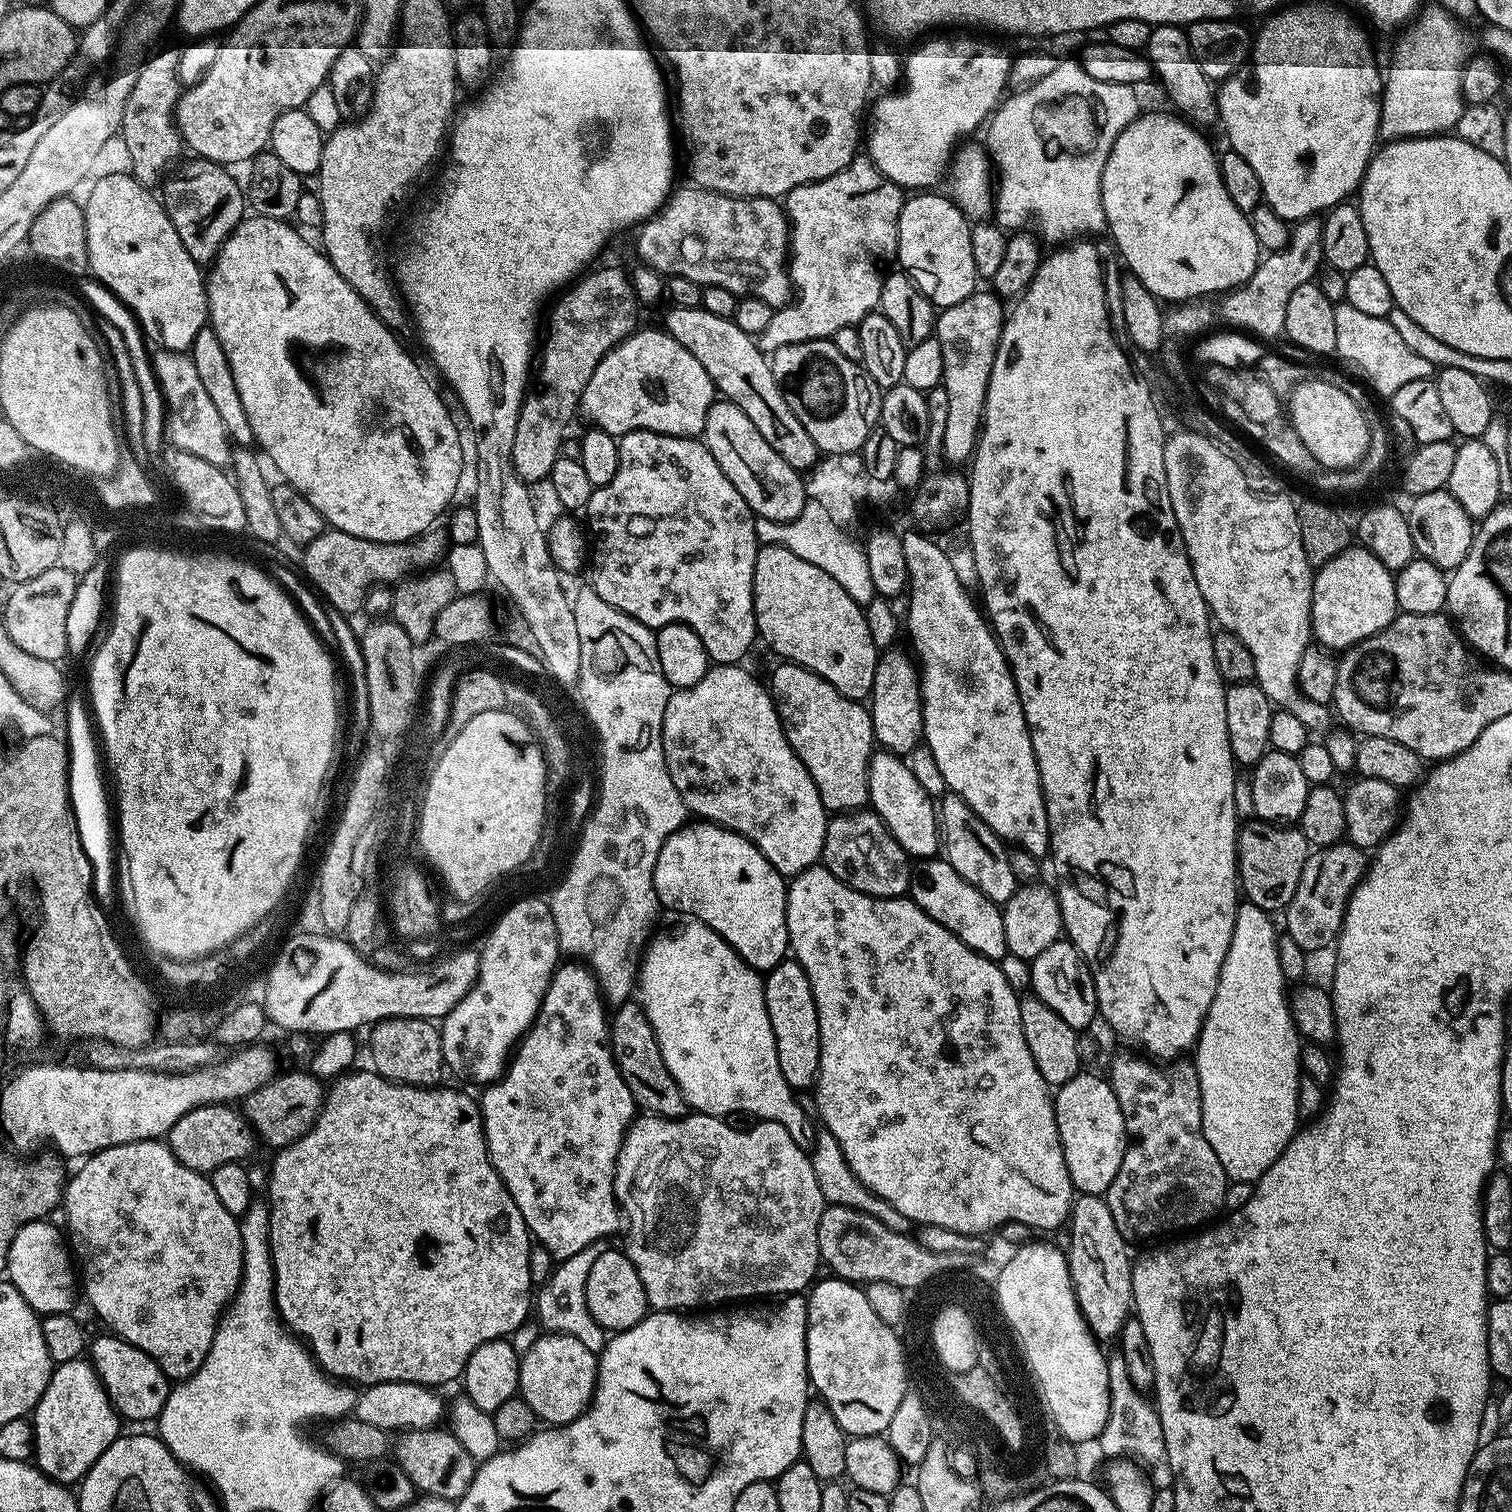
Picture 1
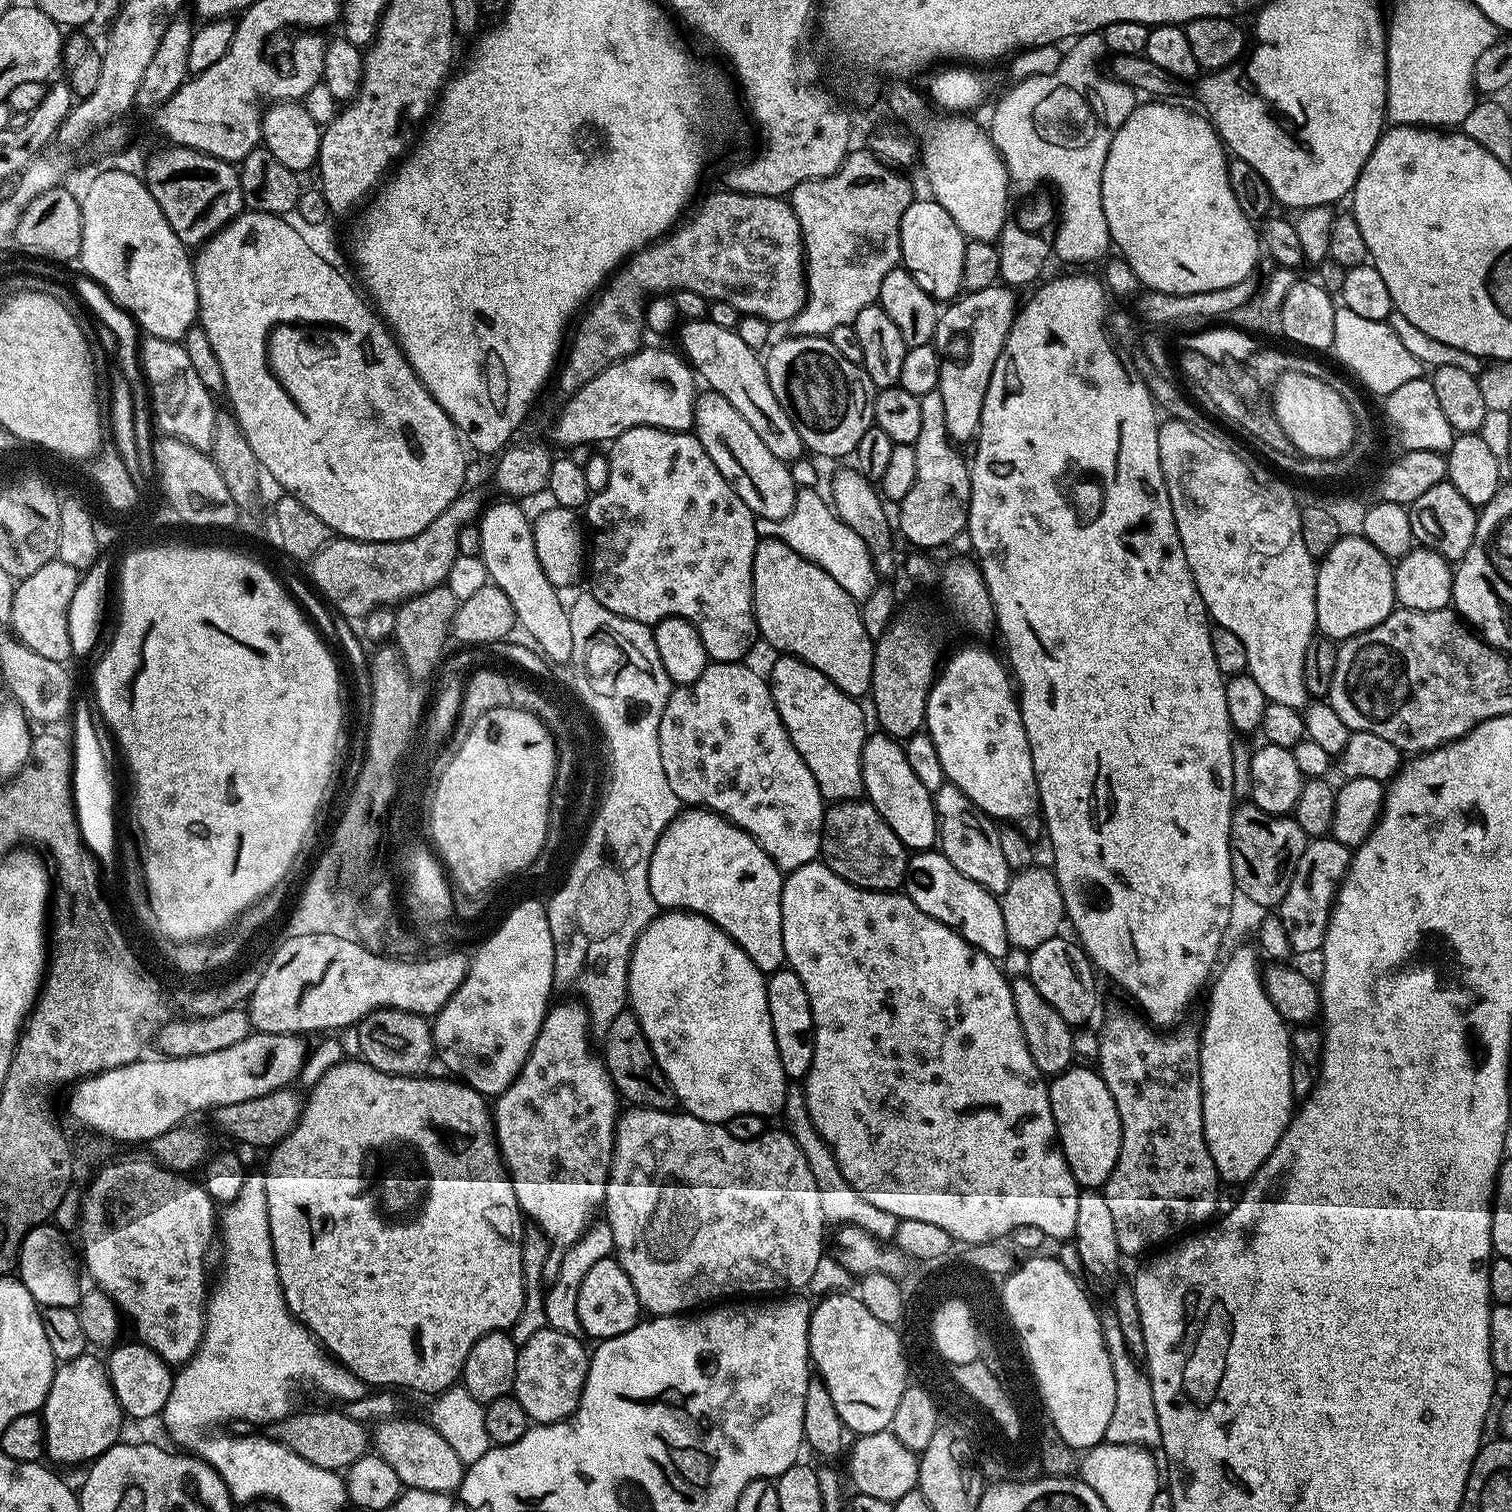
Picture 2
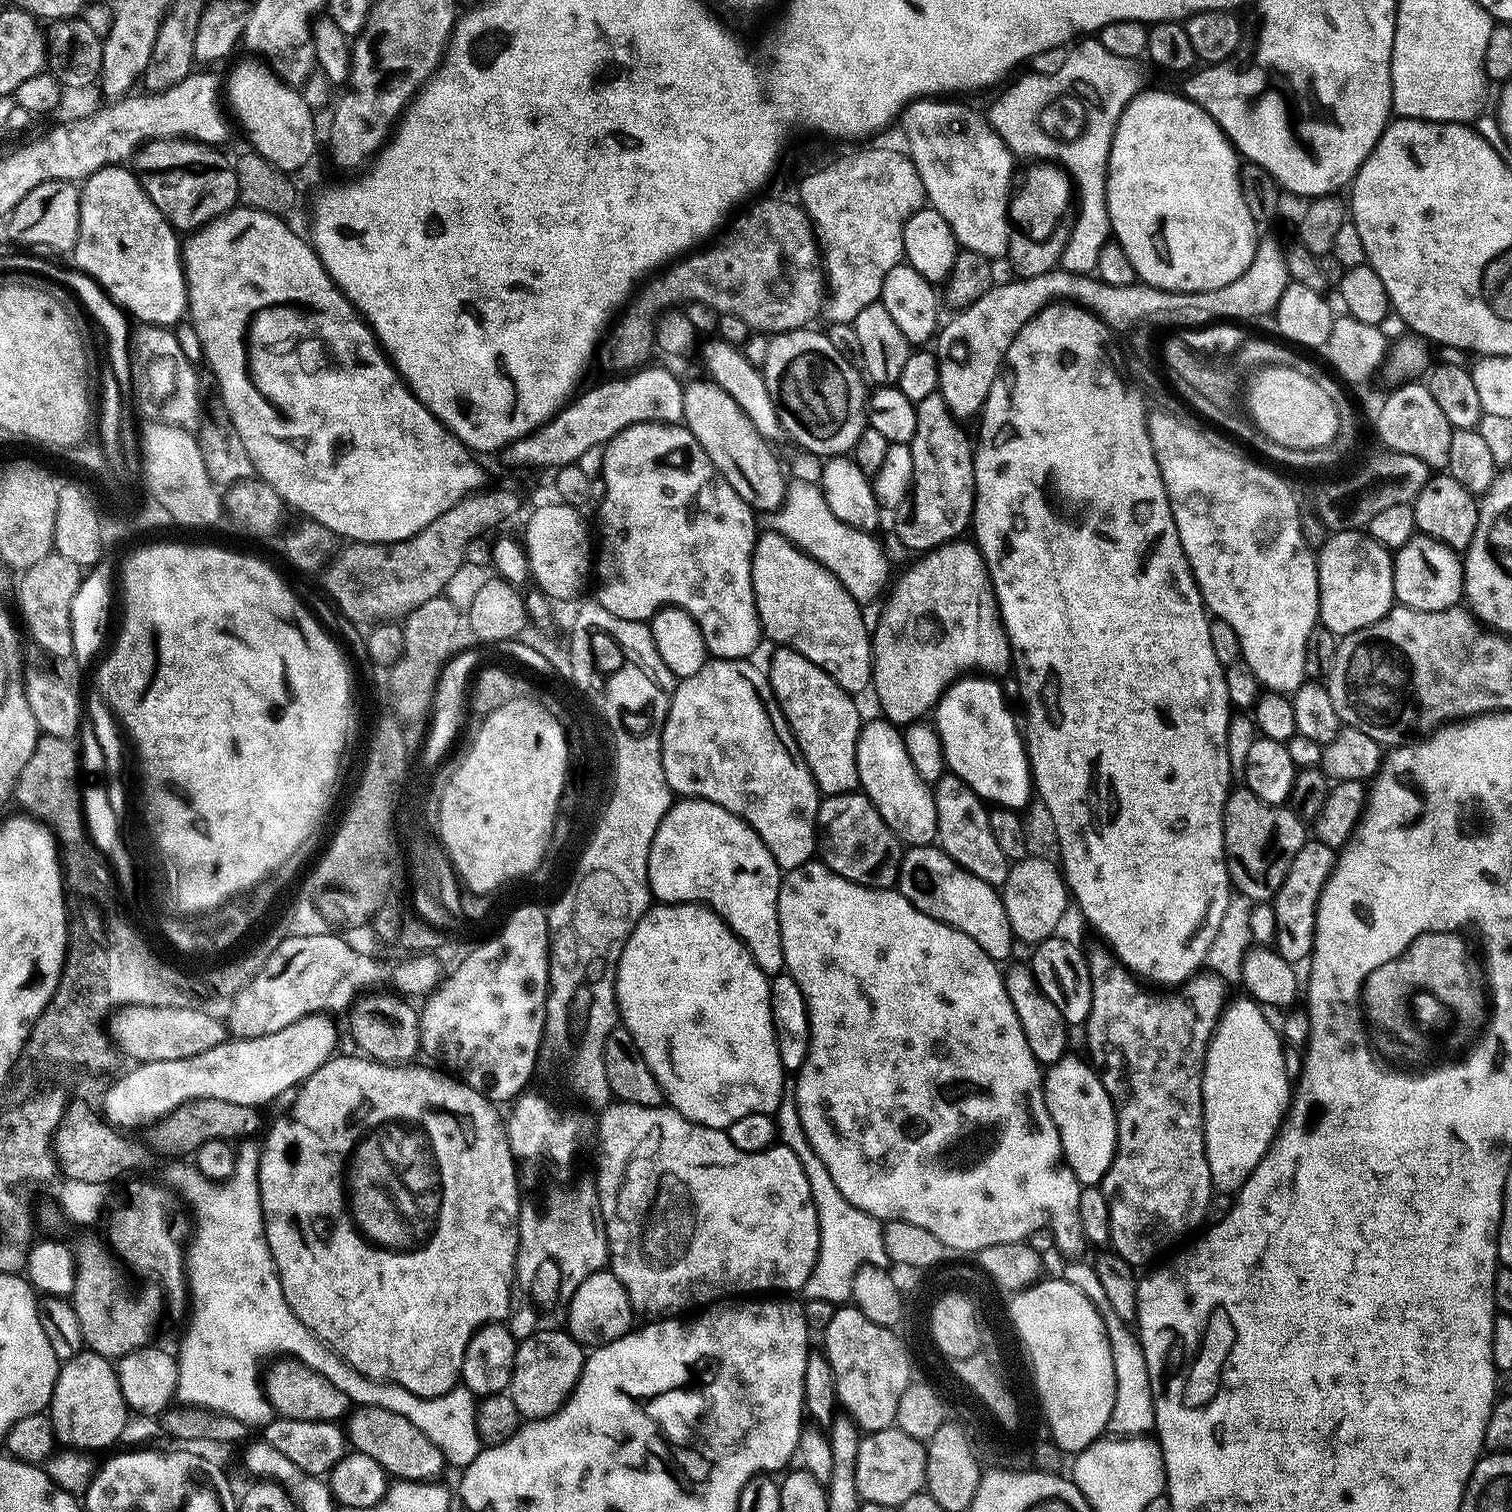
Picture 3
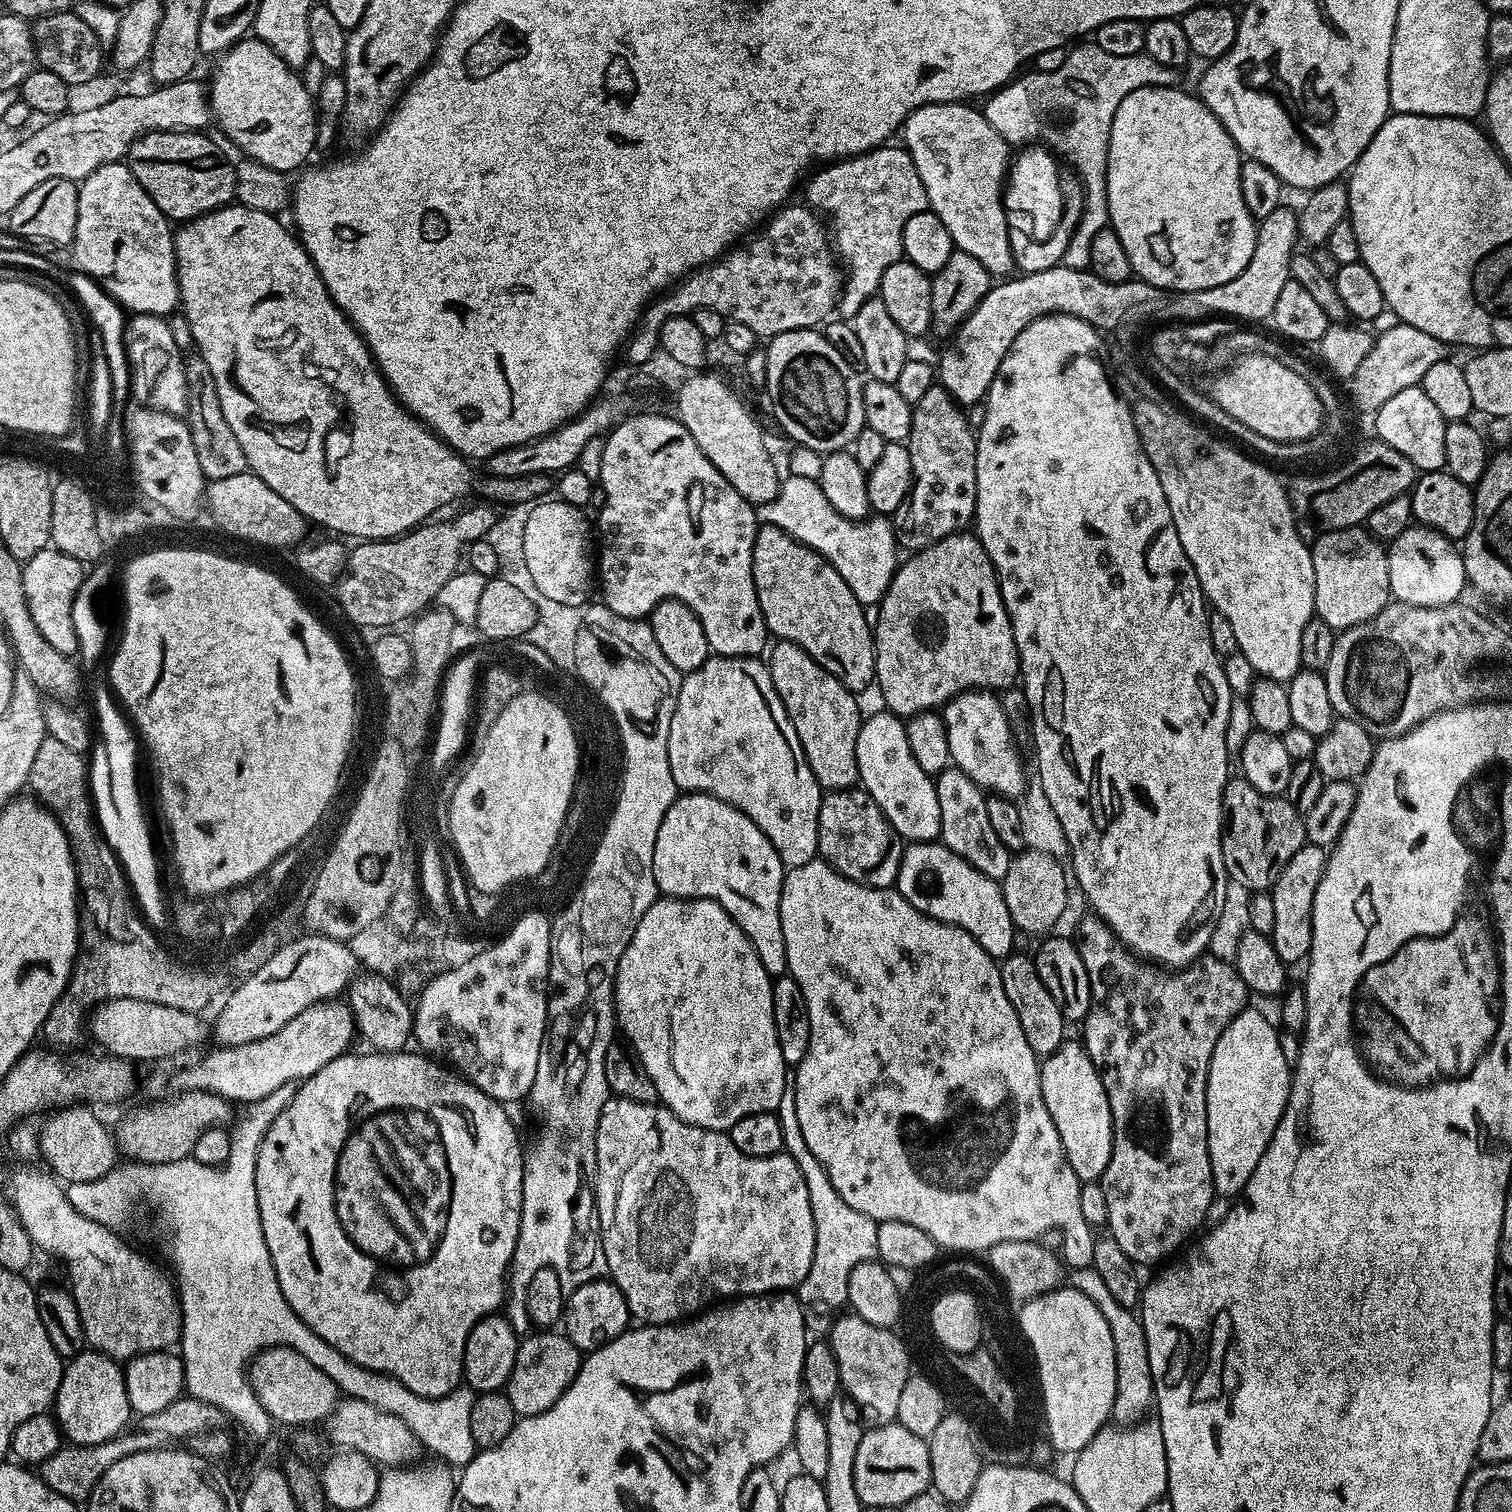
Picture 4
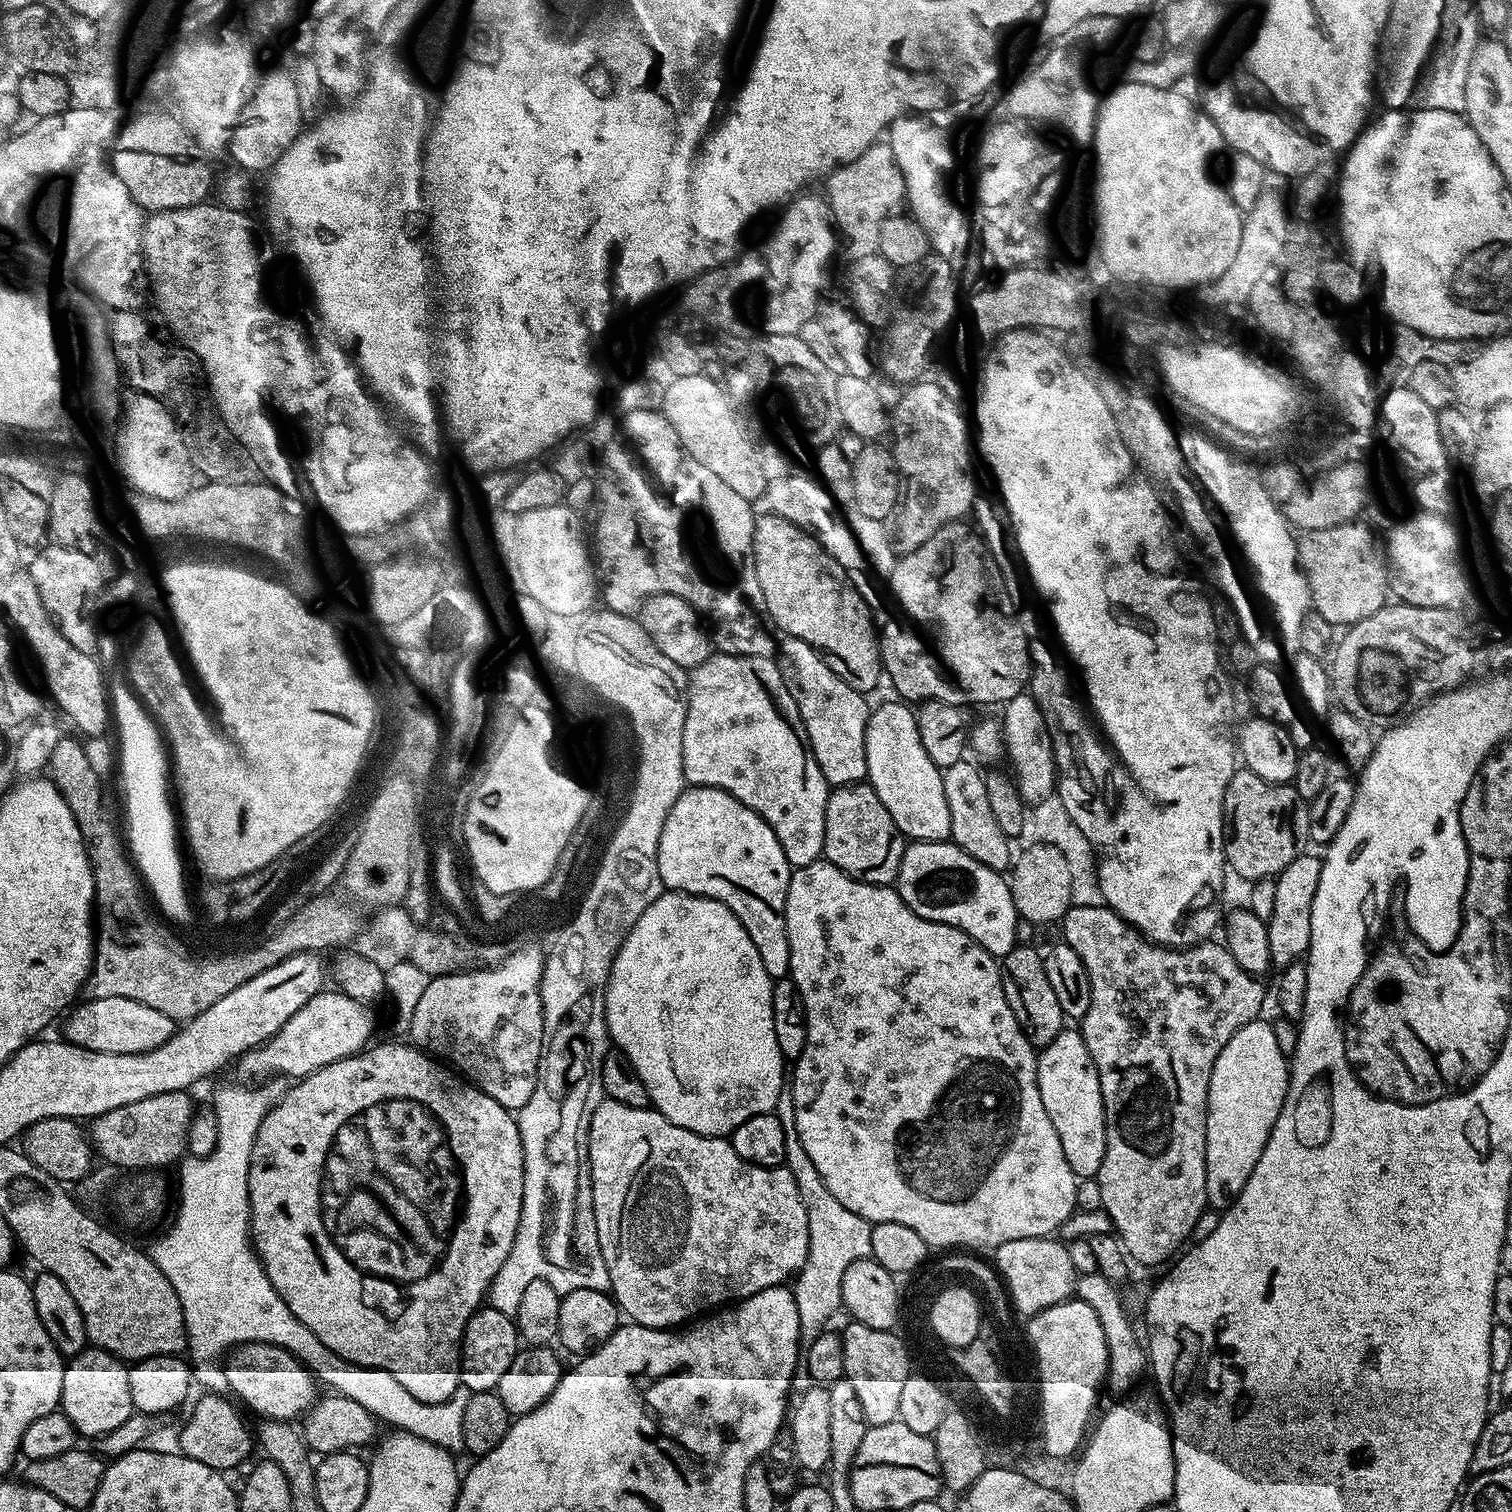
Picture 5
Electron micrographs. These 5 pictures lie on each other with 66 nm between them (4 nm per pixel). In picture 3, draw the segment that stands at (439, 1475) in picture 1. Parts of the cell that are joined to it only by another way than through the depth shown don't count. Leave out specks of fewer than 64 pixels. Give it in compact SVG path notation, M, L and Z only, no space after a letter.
M362 1406L347 1417L346 1428L354 1441L355 1451L370 1454L370 1458L374 1458L374 1462L378 1462L388 1472L389 1477L397 1481L432 1482L446 1468L444 1451L422 1430L418 1430L418 1426L410 1422L410 1418L402 1418L402 1414L385 1408Z

